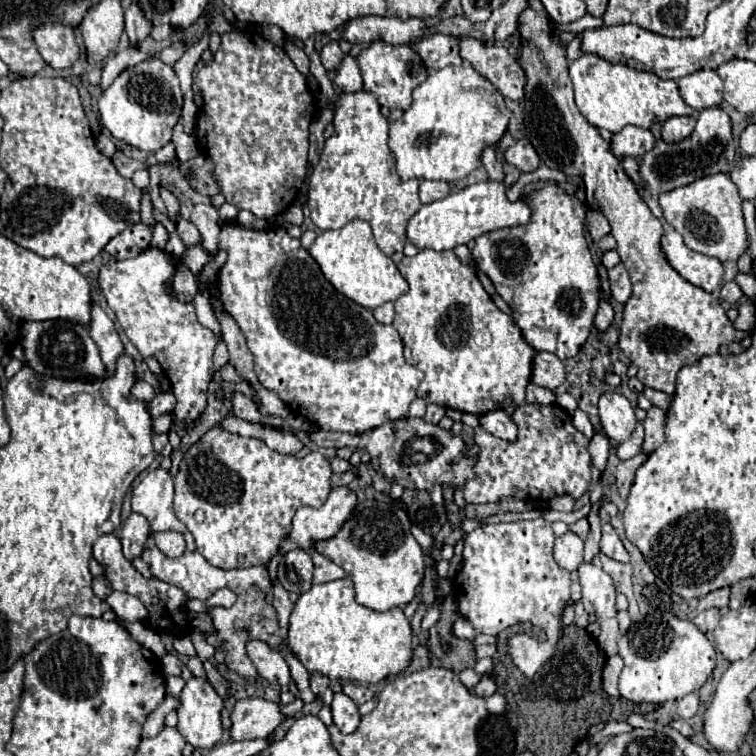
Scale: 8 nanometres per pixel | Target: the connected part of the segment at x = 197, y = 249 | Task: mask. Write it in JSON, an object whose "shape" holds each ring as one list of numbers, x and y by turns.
{"shape":[[197,243,197,245,193,245,193,247,189,247,187,249,187,257,185,257,185,265,191,269,191,273,197,277,197,285,199,285,199,291,201,291,201,283,199,283,199,273,203,271,203,267,209,263,213,259,213,255,209,255,203,247,201,247,201,243]]}

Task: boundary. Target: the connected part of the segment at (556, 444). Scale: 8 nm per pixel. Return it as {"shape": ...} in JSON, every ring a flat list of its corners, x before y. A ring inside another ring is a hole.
{"shape":[[523,403,511,415,517,425,517,439,513,443,497,439,483,431,483,427,473,429,473,439,479,445,477,461,473,465,475,477,463,487,467,503,493,503,505,497,549,503,553,497,571,495,579,499,587,493,591,483,591,459,589,459,589,439,573,427,571,415,559,405,531,405]]}

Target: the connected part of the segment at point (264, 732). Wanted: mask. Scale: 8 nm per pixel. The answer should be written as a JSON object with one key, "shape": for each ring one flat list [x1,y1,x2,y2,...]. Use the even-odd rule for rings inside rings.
{"shape":[[257,697,241,699,231,711,233,725,229,733,235,741,267,739,283,719,277,703]]}

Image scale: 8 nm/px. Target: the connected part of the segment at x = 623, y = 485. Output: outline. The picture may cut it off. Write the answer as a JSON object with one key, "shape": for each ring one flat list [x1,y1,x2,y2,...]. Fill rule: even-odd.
{"shape":[[639,453,639,455,635,455,633,459,621,461,621,463,617,465,615,483,617,483,617,489,619,489,621,499,627,499,629,489,631,489,631,483,633,483,633,477,635,477,635,471,645,463,645,459,647,459,647,455,645,455,645,453]]}

